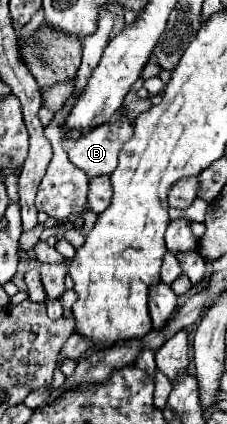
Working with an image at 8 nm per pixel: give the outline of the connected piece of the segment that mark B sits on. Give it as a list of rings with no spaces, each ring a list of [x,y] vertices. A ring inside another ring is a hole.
[[[123,109],[111,117],[109,123],[85,133],[69,151],[69,161],[77,165],[89,179],[111,175],[117,167],[117,155],[125,141],[133,137],[133,123],[127,121]]]

